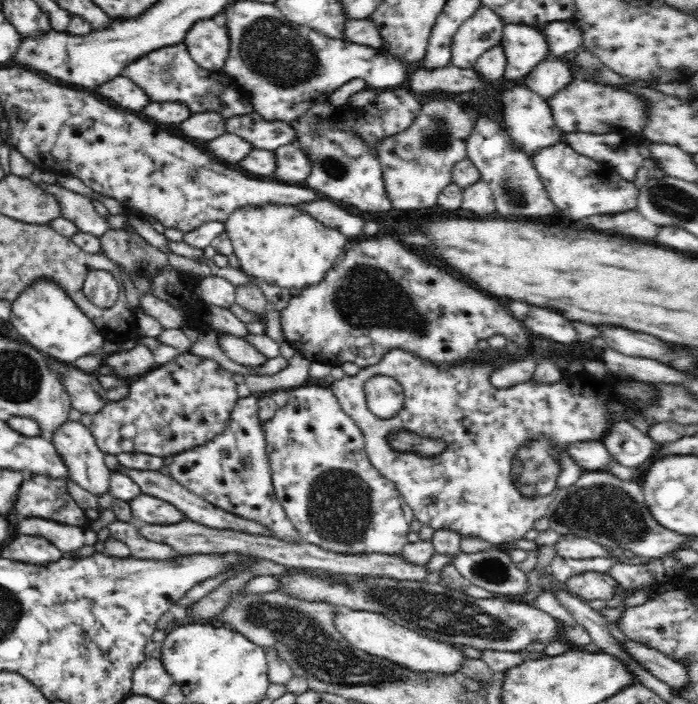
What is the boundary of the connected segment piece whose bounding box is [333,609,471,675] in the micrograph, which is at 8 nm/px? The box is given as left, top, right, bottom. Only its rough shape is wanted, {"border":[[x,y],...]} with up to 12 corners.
{"border":[[342,610],[354,648],[416,672],[459,673],[471,654],[377,612]]}

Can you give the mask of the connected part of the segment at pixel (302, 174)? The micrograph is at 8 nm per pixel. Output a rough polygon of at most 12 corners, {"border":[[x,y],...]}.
{"border":[[295,142],[276,152],[274,178],[302,183],[310,174],[310,159]]}

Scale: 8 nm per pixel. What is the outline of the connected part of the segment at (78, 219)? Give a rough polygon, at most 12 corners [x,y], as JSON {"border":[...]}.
{"border":[[49,184],[62,217],[78,230],[97,237],[109,224],[88,197]]}

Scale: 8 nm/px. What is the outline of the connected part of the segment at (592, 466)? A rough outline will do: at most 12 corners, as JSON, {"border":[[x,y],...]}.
{"border":[[601,441],[567,452],[585,471],[605,471],[613,456]]}

